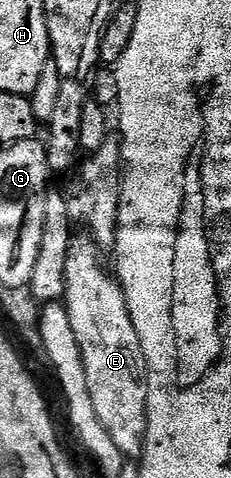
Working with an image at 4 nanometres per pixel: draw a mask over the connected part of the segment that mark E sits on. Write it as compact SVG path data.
M83 238L73 242L66 261L66 306L70 325L84 358L98 421L102 421L114 445L118 445L125 457L140 457L144 454L144 435L148 431L150 359L140 344L138 329L134 329L124 288L117 276L100 264L101 248L91 238Z

